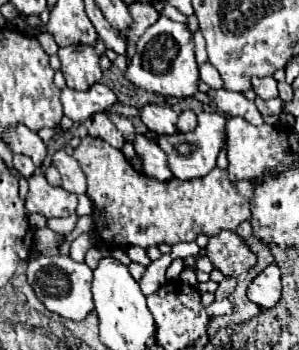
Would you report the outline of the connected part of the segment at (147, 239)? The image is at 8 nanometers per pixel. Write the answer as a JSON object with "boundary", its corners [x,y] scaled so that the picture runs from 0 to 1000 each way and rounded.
{"boundary":[[[281,391],[268,420],[247,426],[241,449],[268,466],[288,511],[294,511],[294,546],[288,557],[308,569],[314,580],[314,614],[328,637],[348,643],[355,654],[355,677],[375,700],[395,706],[428,706],[428,700],[462,700],[462,706],[502,706],[502,700],[589,700],[589,694],[615,694],[615,689],[649,689],[669,666],[682,671],[722,671],[742,654],[769,654],[789,660],[789,649],[836,626],[836,569],[849,551],[849,529],[836,517],[796,517],[789,534],[783,523],[763,517],[763,500],[749,483],[716,477],[696,500],[649,511],[649,517],[602,517],[602,511],[569,511],[569,517],[528,517],[528,511],[502,511],[495,500],[462,494],[408,443],[401,426],[368,420],[355,403],[341,397],[308,397],[308,391]]]}

